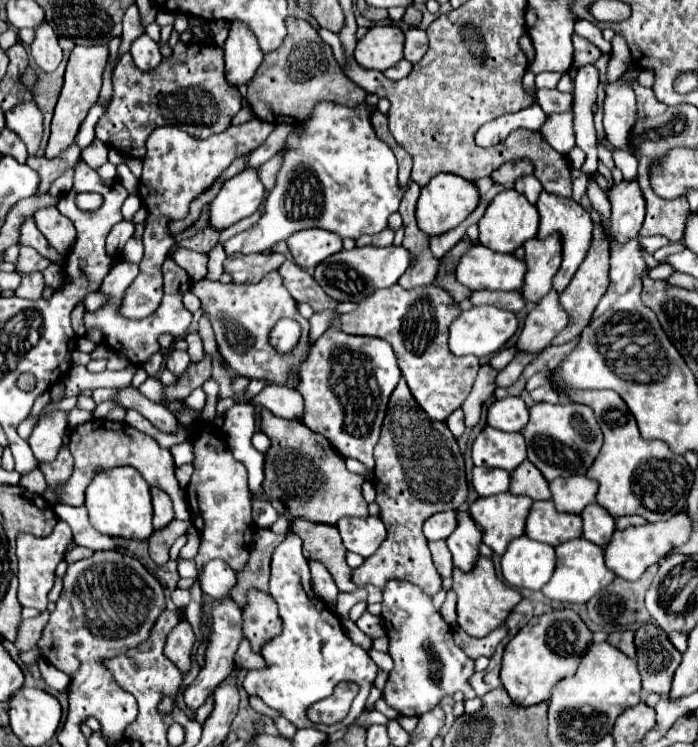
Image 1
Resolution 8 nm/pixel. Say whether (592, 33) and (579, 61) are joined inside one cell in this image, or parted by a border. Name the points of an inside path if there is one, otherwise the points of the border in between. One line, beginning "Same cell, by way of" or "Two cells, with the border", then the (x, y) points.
Two cells, with the border (575, 34), (596, 45), (603, 54)

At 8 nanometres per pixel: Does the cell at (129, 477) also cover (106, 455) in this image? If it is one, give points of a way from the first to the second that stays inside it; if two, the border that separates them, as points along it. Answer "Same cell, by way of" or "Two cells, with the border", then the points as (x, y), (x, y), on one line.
Two cells, with the border (83, 506), (85, 503), (85, 490), (92, 482), (92, 479), (99, 472), (111, 469), (112, 467), (135, 467), (144, 476), (144, 479), (151, 488)

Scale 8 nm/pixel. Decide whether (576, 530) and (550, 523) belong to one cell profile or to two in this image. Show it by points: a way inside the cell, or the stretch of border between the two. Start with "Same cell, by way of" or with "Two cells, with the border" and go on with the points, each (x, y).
Same cell, by way of (559, 531)

